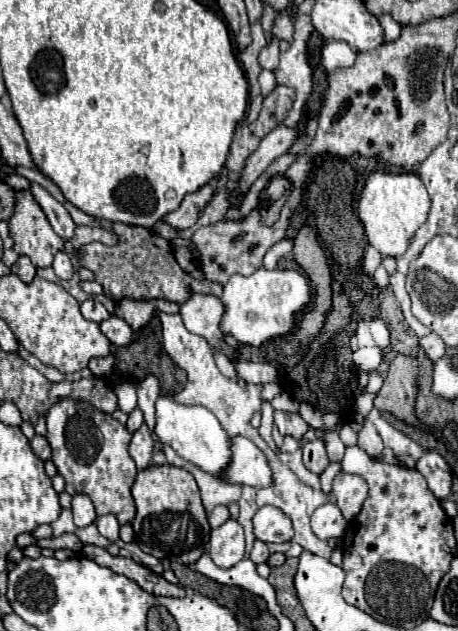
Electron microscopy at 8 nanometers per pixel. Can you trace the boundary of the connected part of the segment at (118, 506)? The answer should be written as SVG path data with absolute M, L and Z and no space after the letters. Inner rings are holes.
M63 398L53 404L47 414L47 440L53 448L53 462L59 474L65 478L65 490L73 494L89 494L95 502L97 514L113 514L119 524L129 524L135 518L135 502L131 496L131 486L137 476L135 462L127 454L129 430L119 424L113 416L93 408L89 402ZM99 434L101 446L95 450L93 436Z

